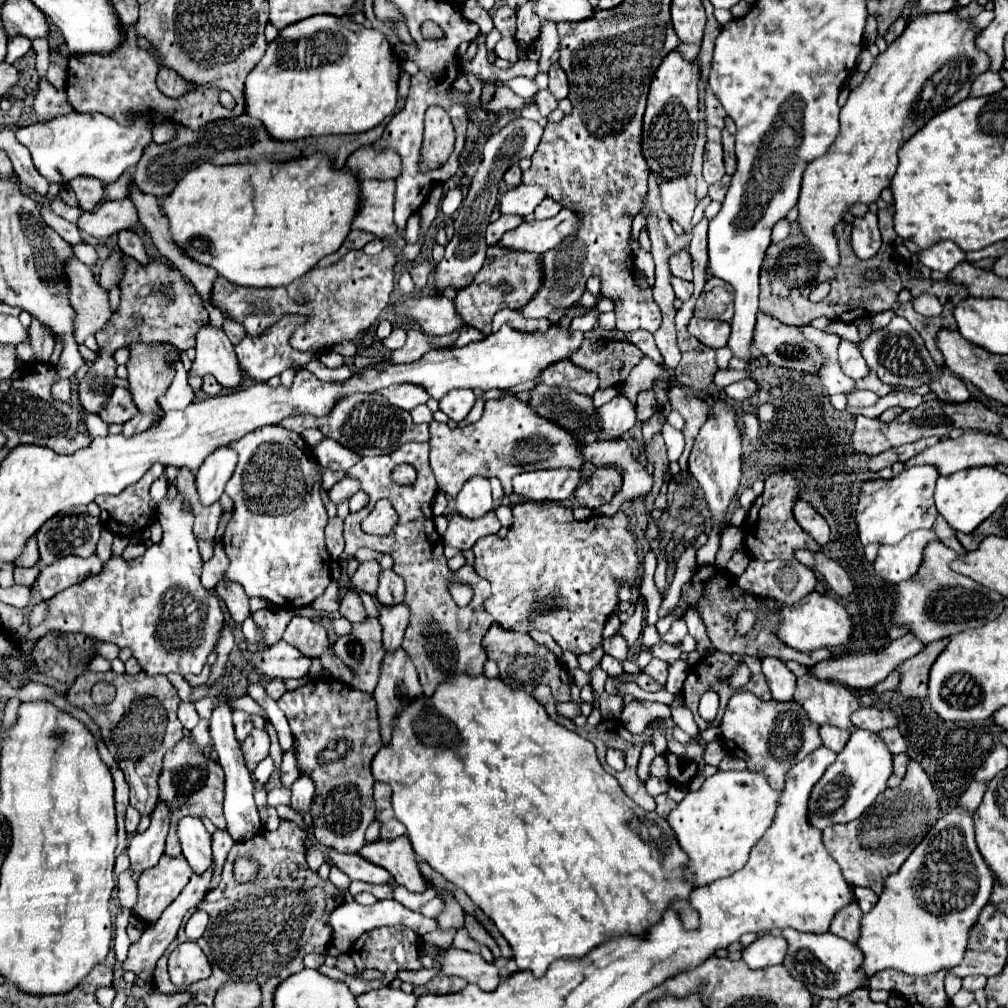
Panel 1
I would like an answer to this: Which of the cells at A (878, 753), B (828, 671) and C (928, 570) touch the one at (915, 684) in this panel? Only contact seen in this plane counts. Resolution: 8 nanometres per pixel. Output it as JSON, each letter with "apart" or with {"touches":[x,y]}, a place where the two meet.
{"A":"apart","B":{"touches":[912,657]},"C":{"touches":[937,640]}}

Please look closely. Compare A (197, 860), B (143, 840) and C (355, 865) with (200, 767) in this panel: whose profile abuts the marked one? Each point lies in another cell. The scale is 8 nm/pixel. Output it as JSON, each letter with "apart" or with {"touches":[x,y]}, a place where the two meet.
{"A":{"touches":[190,816]},"B":{"touches":[168,806]},"C":"apart"}

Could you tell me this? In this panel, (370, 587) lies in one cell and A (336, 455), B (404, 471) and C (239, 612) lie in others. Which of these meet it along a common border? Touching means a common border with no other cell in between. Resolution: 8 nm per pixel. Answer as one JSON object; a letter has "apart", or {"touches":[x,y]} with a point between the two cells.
{"A":"apart","B":"apart","C":"apart"}

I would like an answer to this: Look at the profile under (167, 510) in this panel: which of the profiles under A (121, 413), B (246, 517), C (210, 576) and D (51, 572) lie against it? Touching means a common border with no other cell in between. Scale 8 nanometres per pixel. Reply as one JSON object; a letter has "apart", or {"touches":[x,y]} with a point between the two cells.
{"A":"apart","B":"apart","C":{"touches":[200,579]},"D":{"touches":[75,584]}}

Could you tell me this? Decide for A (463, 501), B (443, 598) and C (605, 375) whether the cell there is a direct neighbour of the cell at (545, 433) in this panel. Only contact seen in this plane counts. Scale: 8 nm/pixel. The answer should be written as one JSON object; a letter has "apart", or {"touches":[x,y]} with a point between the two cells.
{"A":{"touches":[468,479]},"B":{"touches":[430,466]},"C":"apart"}

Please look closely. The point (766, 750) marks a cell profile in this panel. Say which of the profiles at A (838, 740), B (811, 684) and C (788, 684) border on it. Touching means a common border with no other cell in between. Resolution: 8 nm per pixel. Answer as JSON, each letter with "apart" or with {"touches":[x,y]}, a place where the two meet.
{"A":{"touches":[819,736]},"B":{"touches":[806,712]},"C":{"touches":[782,701]}}

